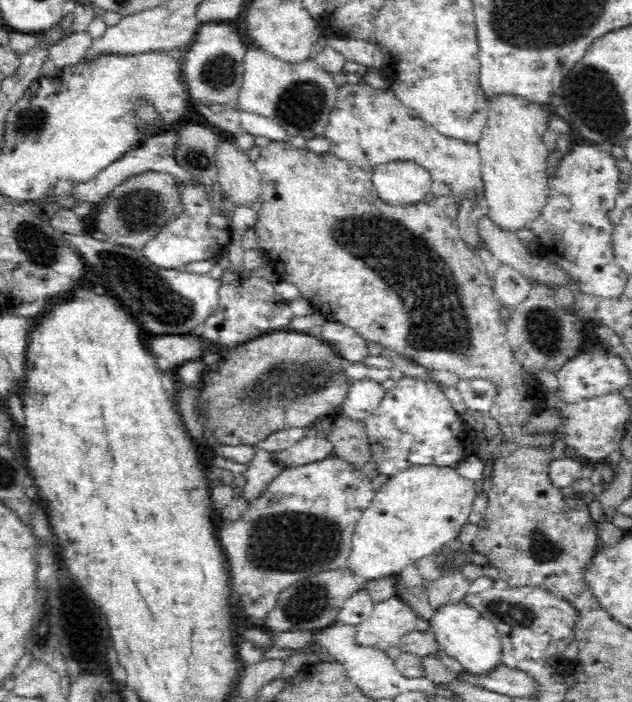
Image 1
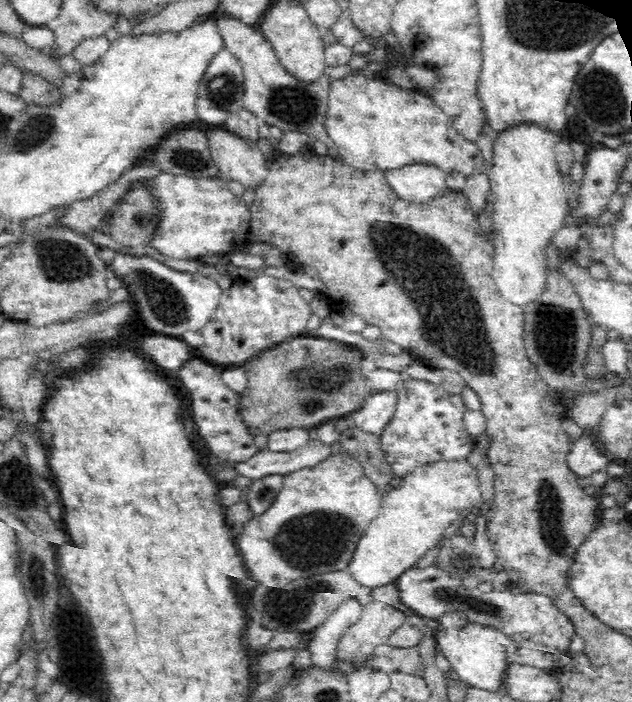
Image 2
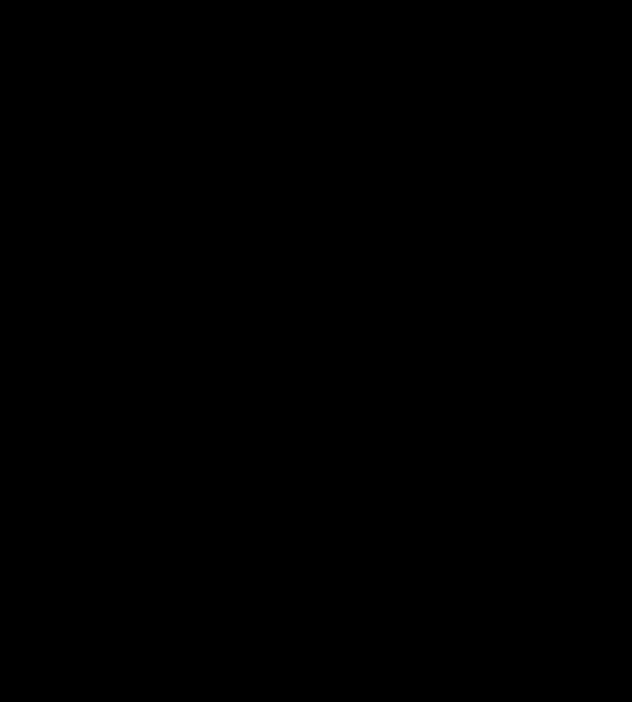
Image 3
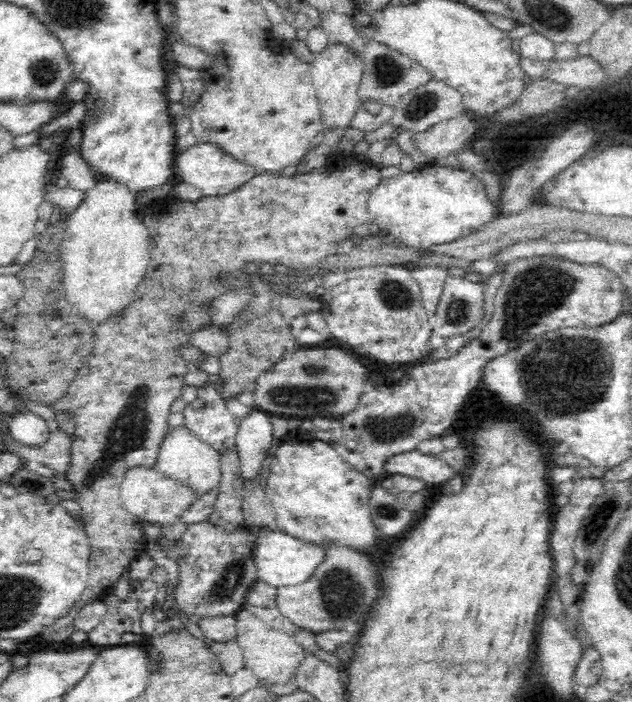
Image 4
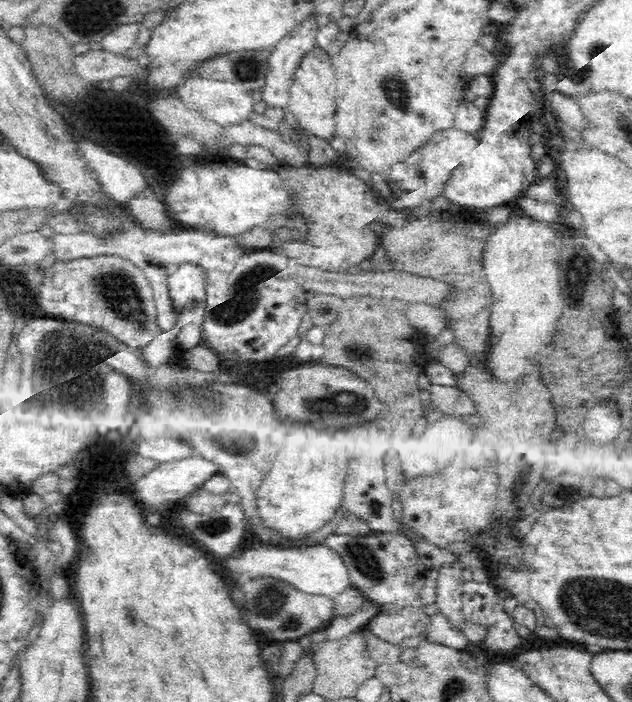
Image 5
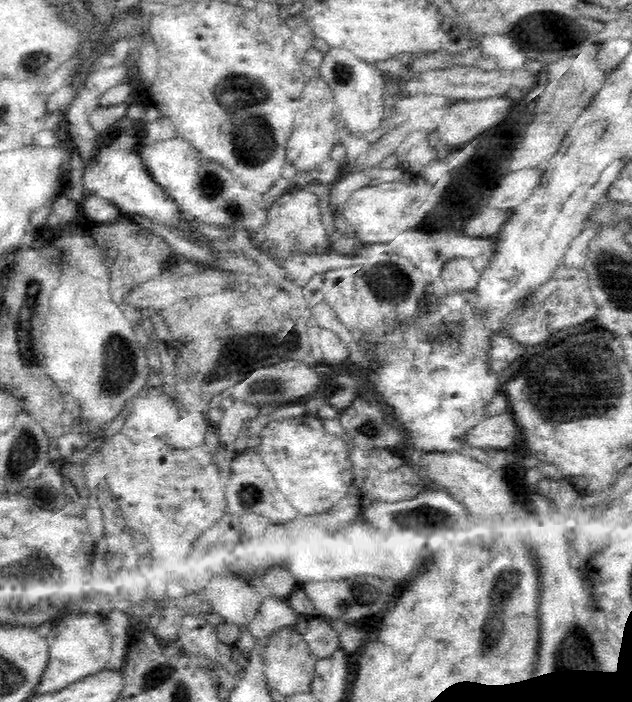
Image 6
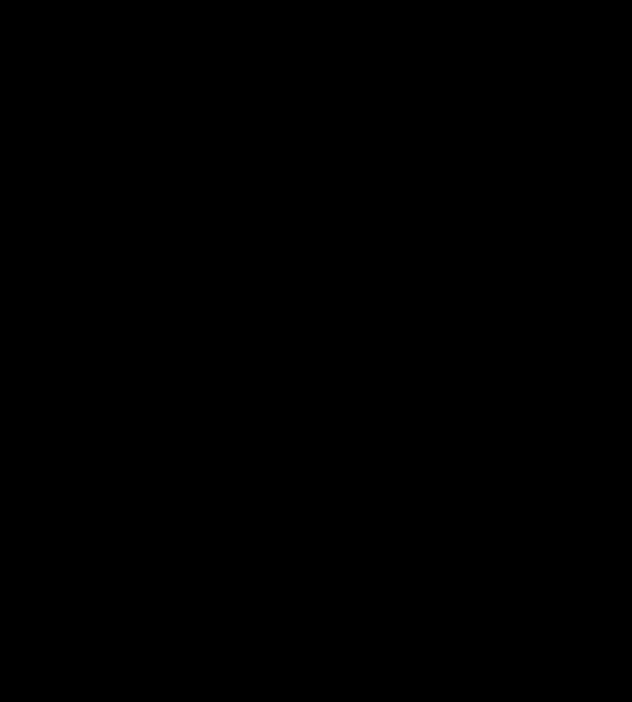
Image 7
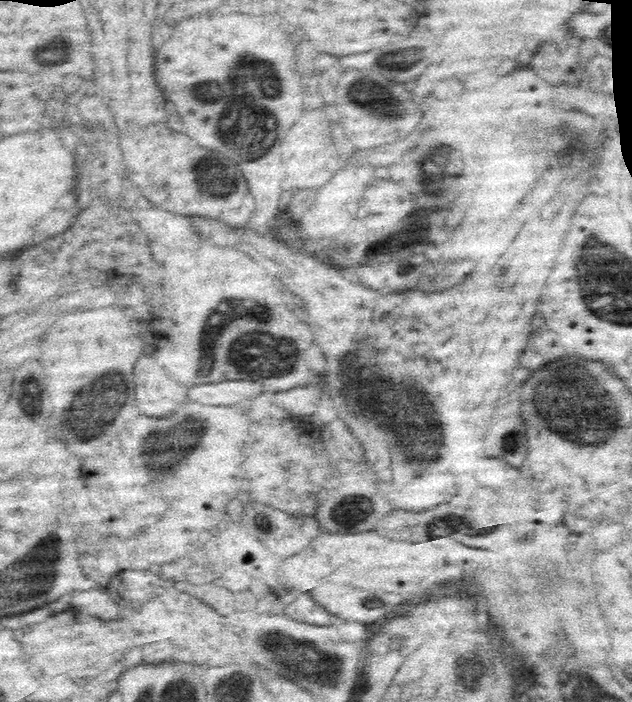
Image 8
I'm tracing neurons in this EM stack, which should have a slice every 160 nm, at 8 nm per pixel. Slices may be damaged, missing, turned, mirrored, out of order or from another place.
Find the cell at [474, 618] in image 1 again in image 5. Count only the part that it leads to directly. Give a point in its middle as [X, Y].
[518, 699]

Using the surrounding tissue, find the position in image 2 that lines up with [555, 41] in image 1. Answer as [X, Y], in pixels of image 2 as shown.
[564, 44]

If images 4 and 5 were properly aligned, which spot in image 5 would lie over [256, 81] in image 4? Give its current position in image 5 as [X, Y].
[393, 74]

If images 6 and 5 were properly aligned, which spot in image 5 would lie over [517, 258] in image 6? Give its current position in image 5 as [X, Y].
[131, 257]

